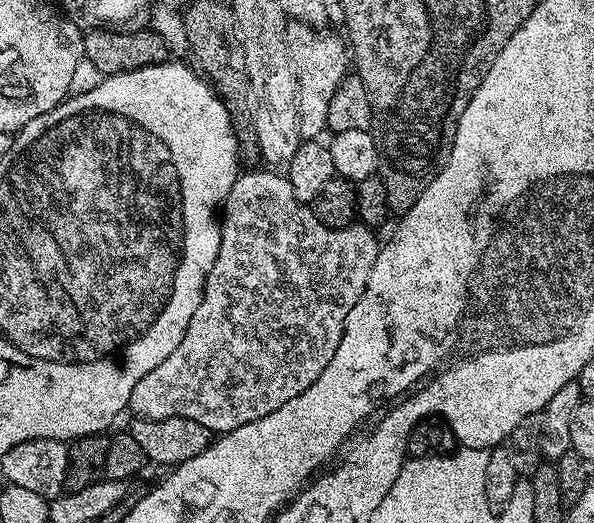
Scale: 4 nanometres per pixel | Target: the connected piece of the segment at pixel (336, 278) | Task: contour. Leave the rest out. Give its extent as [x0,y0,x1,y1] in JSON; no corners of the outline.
[128,171,381,434]

